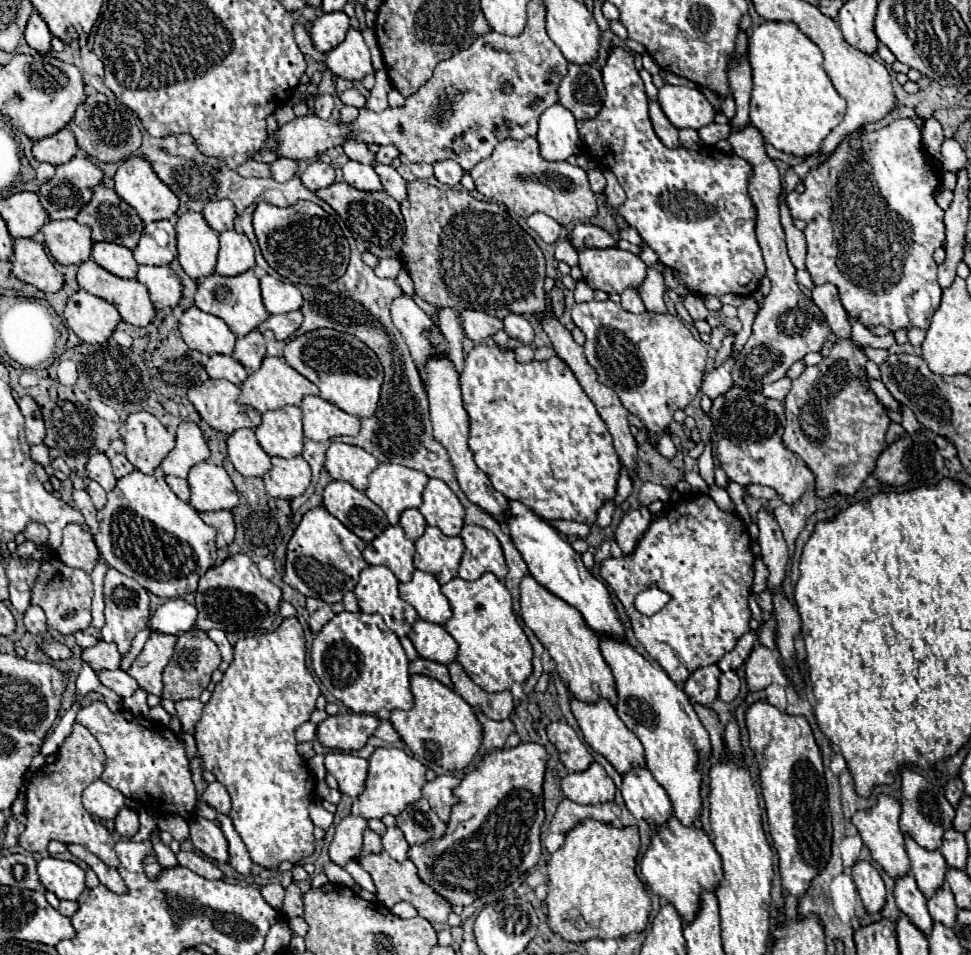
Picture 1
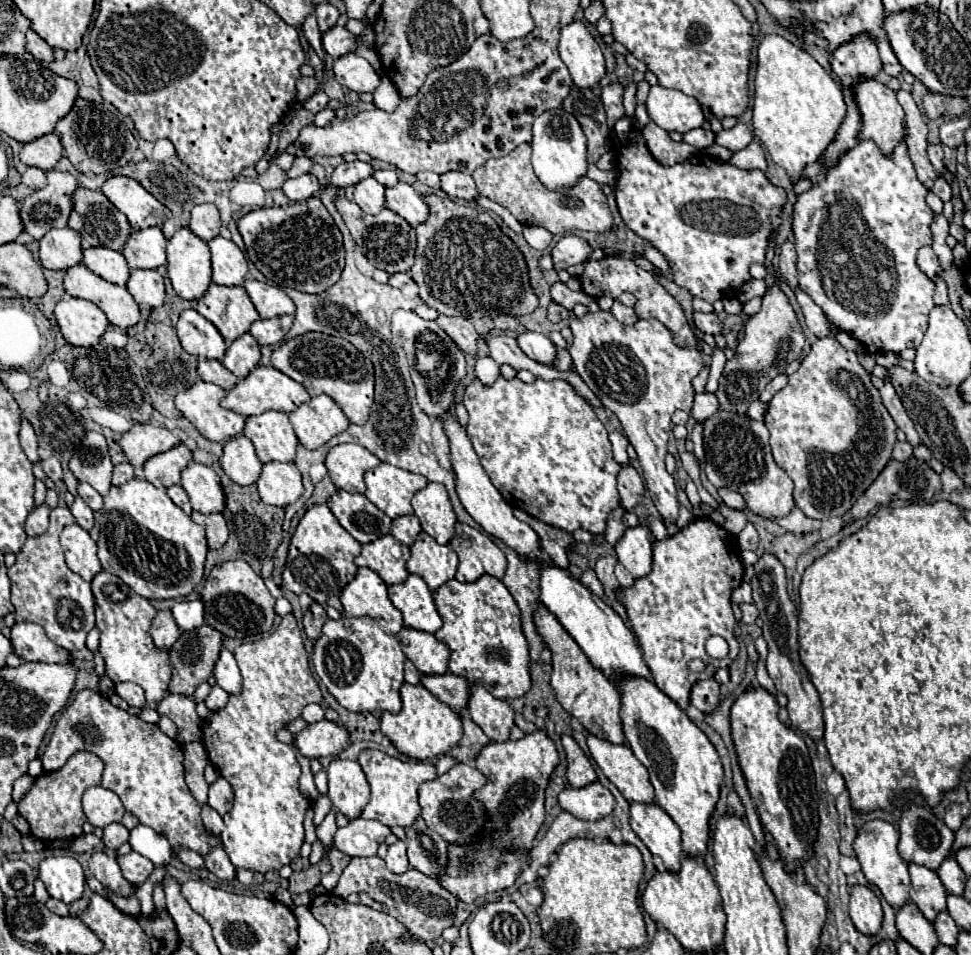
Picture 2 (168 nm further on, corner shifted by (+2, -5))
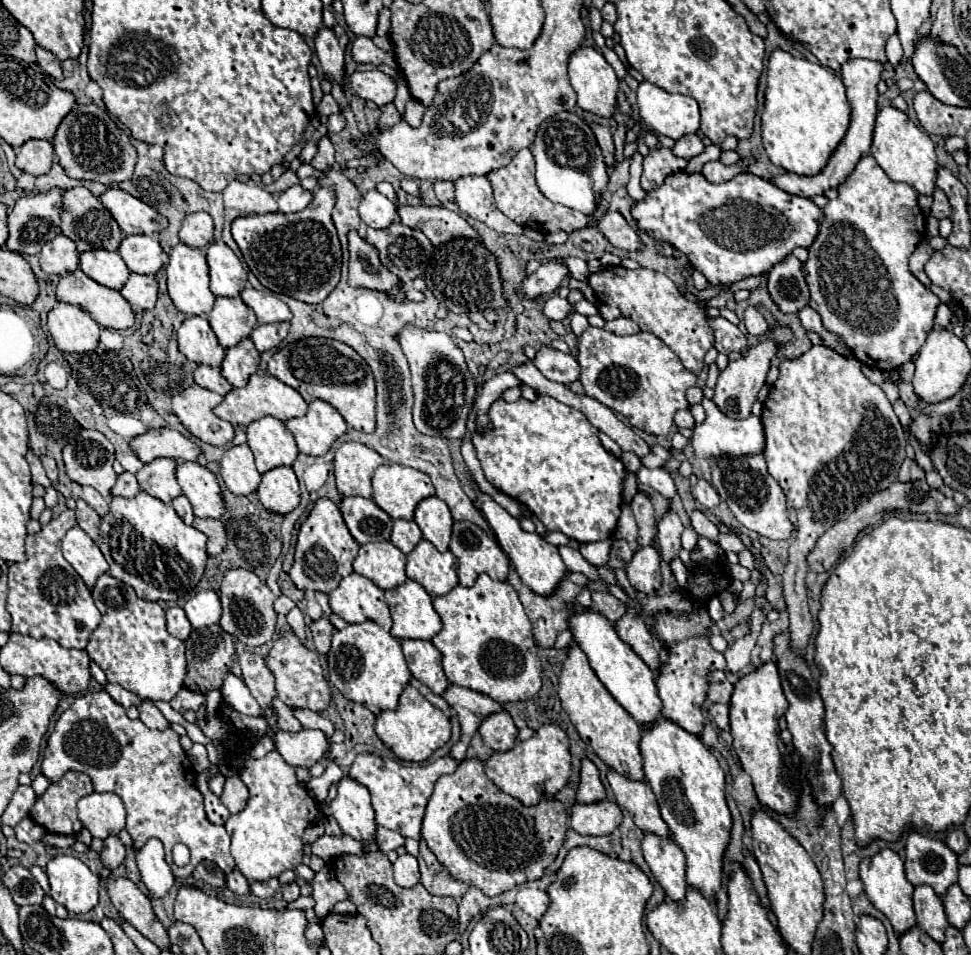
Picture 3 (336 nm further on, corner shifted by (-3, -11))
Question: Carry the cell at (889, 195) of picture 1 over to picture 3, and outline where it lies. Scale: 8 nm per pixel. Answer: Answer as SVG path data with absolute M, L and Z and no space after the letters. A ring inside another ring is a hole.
M871 155L861 157L861 161L857 163L855 171L845 179L845 183L839 185L839 197L825 205L825 209L823 209L825 211L825 219L821 223L821 231L819 231L817 239L813 241L813 245L809 247L809 259L803 265L803 273L805 273L805 279L807 279L809 291L811 291L809 305L821 315L823 327L827 331L835 333L837 337L841 337L847 343L847 347L853 351L855 359L859 359L861 363L865 363L869 367L875 367L879 371L895 371L895 369L899 369L903 363L907 363L911 359L913 353L917 353L923 347L929 331L933 329L933 319L935 319L935 311L937 311L937 305L939 305L939 299L929 289L925 289L915 279L915 275L909 271L909 257L911 257L911 253L915 251L915 247L921 243L921 239L925 235L925 215L923 215L923 211L917 205L917 197L919 195L917 195L917 191L913 187L909 187L905 183L893 183L883 173L883 169L877 165L877 161Z

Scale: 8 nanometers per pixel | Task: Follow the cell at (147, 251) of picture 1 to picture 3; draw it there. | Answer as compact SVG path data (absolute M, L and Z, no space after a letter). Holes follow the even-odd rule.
M129 235L119 245L119 255L133 273L155 275L165 259L165 253L155 237Z

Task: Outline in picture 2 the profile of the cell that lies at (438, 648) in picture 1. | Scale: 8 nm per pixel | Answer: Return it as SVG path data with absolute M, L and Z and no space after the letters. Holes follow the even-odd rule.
M404 627L396 639L400 641L404 655L420 673L442 675L448 671L446 661L450 659L450 649L446 649L446 645L442 645L442 641L438 641L432 633Z

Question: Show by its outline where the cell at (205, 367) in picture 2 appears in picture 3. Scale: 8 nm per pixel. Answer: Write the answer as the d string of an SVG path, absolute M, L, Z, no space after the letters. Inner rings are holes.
M199 365L195 369L195 383L199 387L205 387L205 389L215 391L219 395L227 395L233 389L233 385L227 383L227 379L219 373L219 369L213 369L209 365Z

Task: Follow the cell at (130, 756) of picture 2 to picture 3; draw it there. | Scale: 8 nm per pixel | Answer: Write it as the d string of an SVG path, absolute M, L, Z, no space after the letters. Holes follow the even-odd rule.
M103 689L97 693L85 693L75 699L75 703L59 717L55 723L53 733L47 739L47 747L43 753L41 773L49 781L59 781L67 771L79 771L87 773L93 789L97 793L109 791L121 797L127 809L127 831L133 839L133 847L143 847L151 837L161 839L165 847L165 861L169 863L175 877L189 877L199 861L213 861L217 863L223 873L231 873L235 869L233 857L229 853L229 833L223 825L213 825L205 815L203 795L197 789L197 773L187 757L187 753L179 745L179 735L173 729L167 731L153 731L147 725L141 723L141 719L129 719L125 709L111 699L111 695ZM183 843L191 851L191 865L177 867L171 859L173 845Z

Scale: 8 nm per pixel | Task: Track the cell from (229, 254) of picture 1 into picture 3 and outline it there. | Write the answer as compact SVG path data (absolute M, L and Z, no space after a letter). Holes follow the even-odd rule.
M223 241L209 245L207 265L215 297L237 297L245 289L247 273L237 255Z

